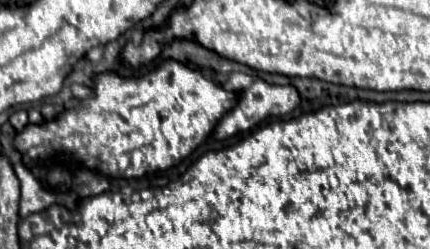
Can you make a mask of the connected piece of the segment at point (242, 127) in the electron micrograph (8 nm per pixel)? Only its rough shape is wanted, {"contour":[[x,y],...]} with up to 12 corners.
{"contour":[[255,79],[217,123],[223,141],[299,105],[295,87]]}

